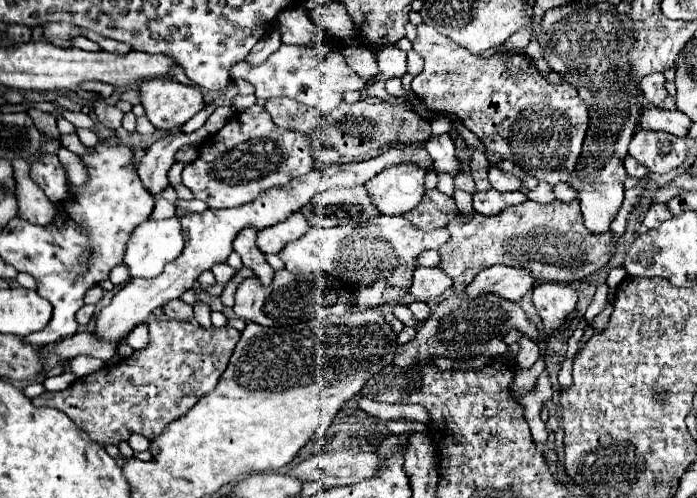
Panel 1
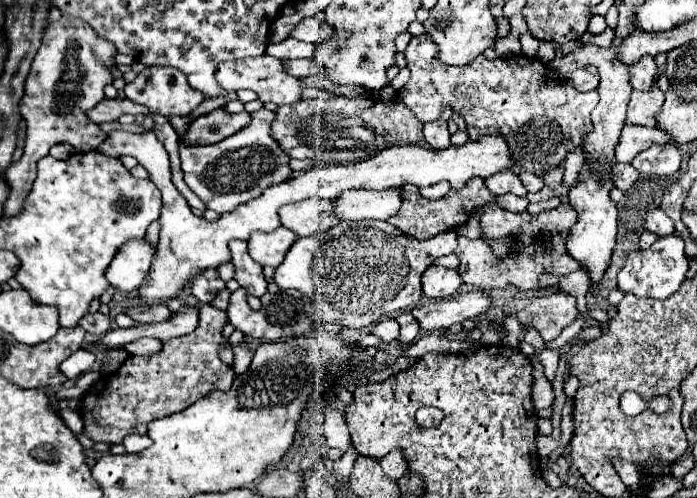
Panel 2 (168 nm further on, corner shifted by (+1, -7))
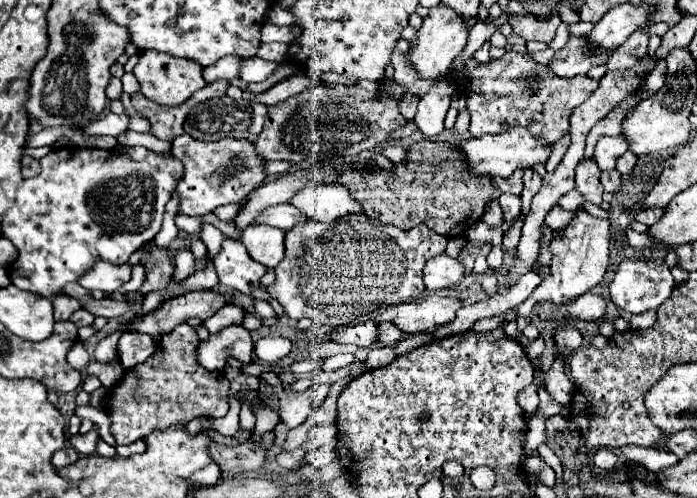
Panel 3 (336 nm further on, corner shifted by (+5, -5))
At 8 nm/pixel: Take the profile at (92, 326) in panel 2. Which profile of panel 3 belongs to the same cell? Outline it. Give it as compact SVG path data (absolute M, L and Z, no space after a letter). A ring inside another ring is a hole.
M78 309L78 311L70 317L70 321L72 321L74 325L78 325L78 327L90 327L90 325L94 323L94 319L96 319L96 315L92 315L92 313L86 311L86 309Z

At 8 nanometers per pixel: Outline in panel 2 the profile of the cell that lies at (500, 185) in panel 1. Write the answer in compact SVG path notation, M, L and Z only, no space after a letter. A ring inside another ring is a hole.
M504 171L504 173L494 173L492 177L486 179L486 187L494 195L504 195L504 193L514 193L520 197L526 197L526 187L522 185L520 177L514 171Z

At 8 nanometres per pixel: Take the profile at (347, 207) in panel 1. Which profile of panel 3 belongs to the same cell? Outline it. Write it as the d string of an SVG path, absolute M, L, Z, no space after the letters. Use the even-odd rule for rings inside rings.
M282 203L282 205L276 205L276 207L268 207L268 211L264 211L260 215L260 221L258 223L266 223L266 225L272 225L272 227L280 227L280 229L292 229L296 223L302 223L306 221L308 217L292 207L290 203Z

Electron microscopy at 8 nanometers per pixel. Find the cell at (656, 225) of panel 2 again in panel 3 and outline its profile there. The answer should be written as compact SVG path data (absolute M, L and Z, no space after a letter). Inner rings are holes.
M650 207L650 209L644 209L642 213L638 213L638 221L640 223L644 223L644 225L652 225L652 223L658 223L660 221L660 217L664 215L664 211L662 209L658 209L658 207Z

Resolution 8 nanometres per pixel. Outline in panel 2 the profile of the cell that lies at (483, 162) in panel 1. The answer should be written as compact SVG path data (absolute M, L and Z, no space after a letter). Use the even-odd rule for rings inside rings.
M473 177L466 183L466 187L458 189L458 191L448 191L438 201L430 201L416 193L414 195L402 193L402 199L404 201L402 201L400 211L392 219L388 219L388 223L418 241L424 241L424 239L432 239L434 235L438 235L442 231L458 229L462 223L466 223L472 217L472 213L476 213L478 207L490 203L494 199L494 195L488 191L488 187L484 185L484 181L480 177Z

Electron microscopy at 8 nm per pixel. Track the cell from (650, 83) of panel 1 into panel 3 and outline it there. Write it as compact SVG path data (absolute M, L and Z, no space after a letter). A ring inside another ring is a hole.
M642 29L634 31L618 49L616 53L608 59L606 67L608 71L616 71L616 69L624 69L624 67L632 67L632 63L636 63L636 59L644 59L648 47L648 37L642 33Z

